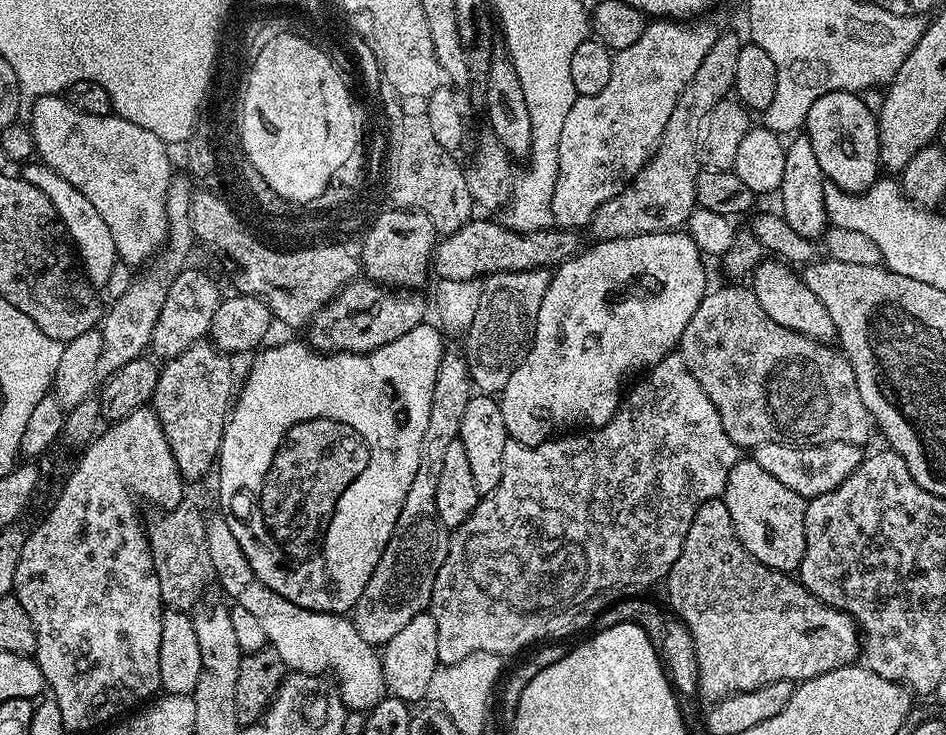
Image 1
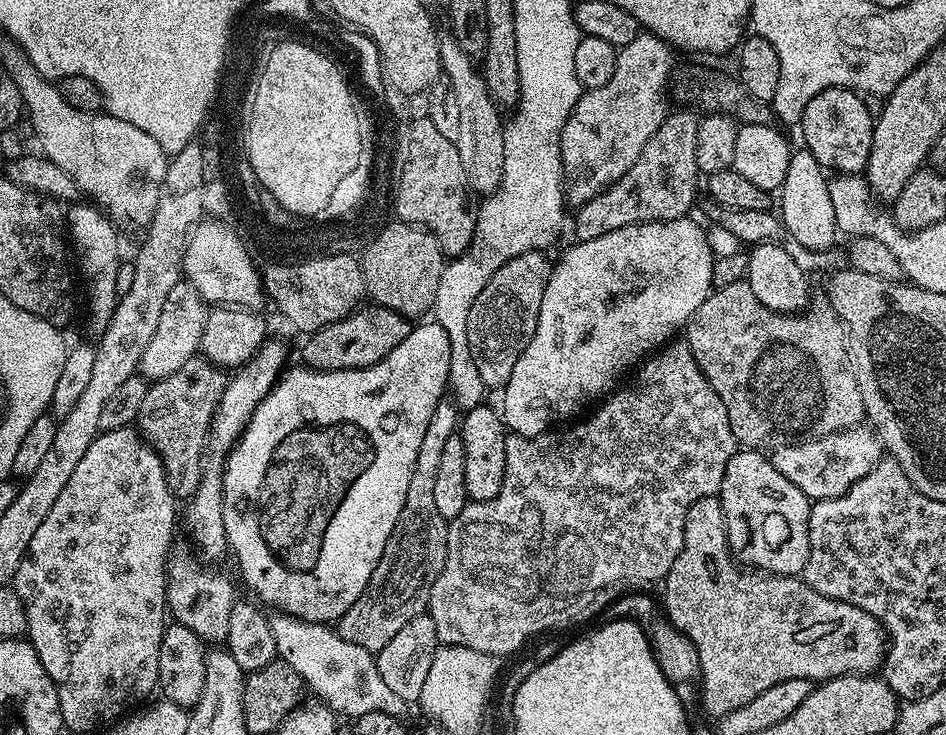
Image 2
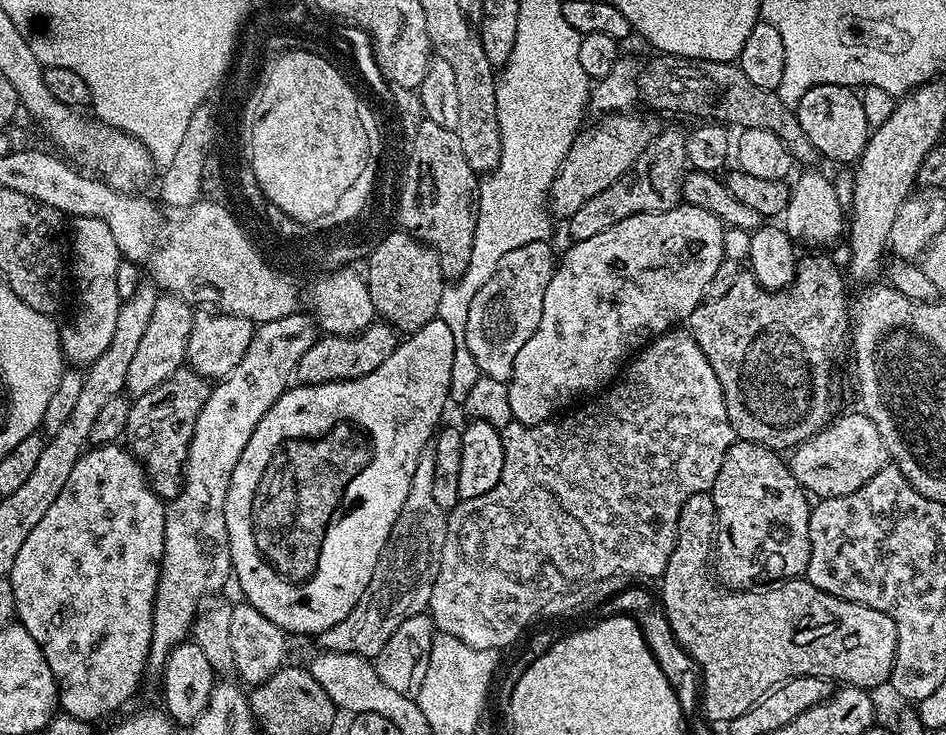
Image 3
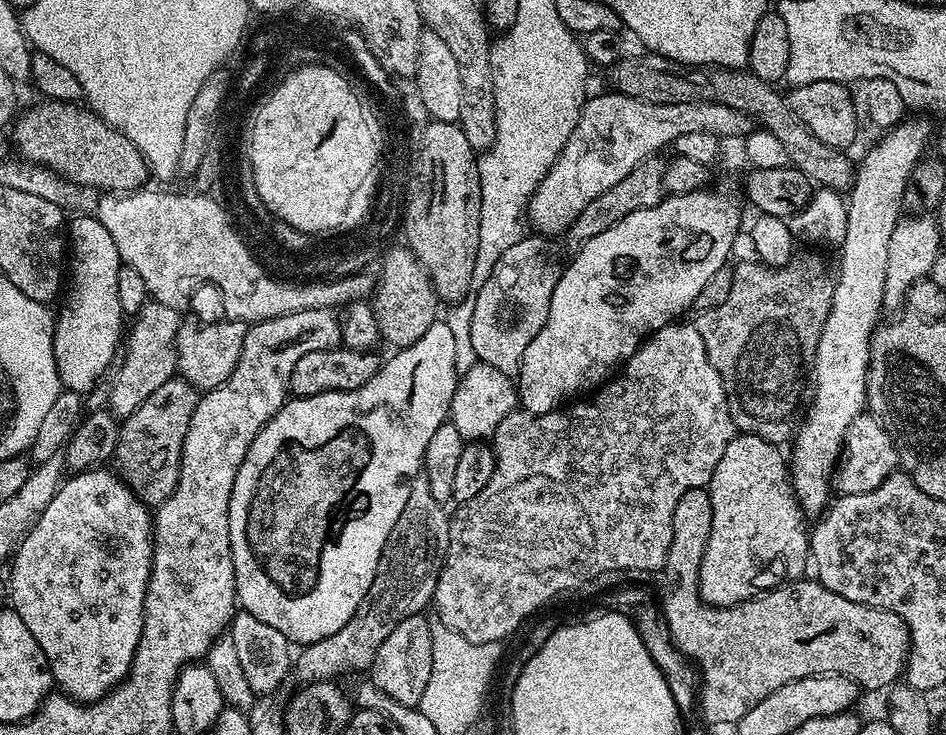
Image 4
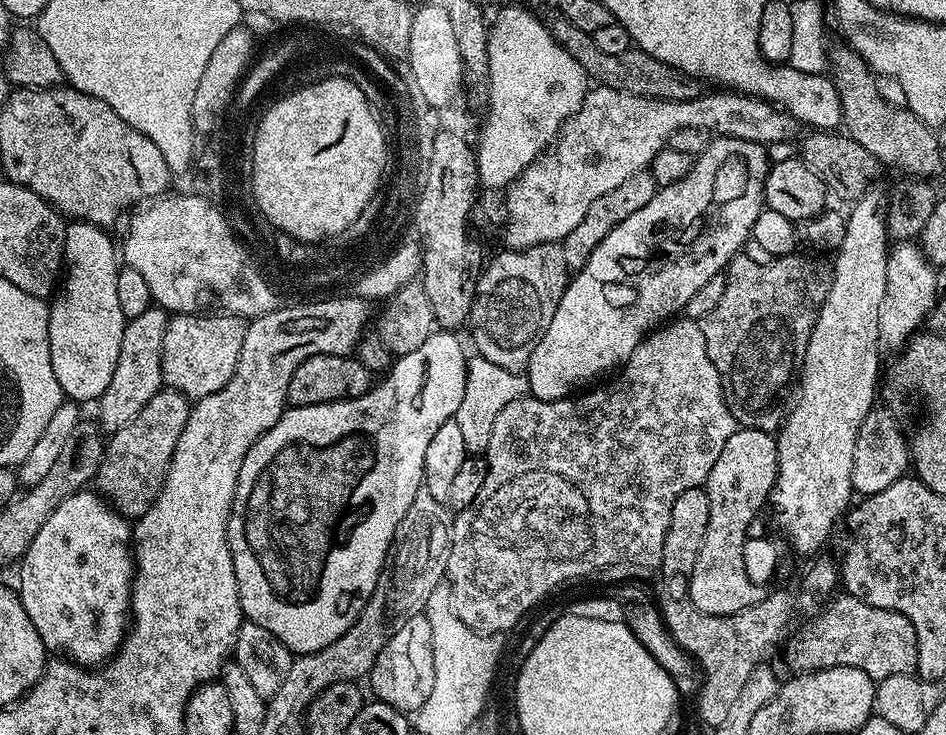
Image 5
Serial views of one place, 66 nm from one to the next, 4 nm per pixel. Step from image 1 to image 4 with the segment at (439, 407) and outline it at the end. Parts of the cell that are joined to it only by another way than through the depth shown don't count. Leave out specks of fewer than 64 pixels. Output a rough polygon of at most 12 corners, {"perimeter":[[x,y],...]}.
{"perimeter":[[422,474],[354,618],[303,645],[297,685],[371,669],[433,603],[450,516]]}

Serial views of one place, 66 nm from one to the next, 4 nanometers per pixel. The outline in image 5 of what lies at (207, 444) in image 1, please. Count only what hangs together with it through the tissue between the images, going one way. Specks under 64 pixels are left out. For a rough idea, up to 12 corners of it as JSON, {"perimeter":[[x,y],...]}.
{"perimeter":[[164,386],[107,437],[94,484],[121,516],[154,503],[192,404]]}

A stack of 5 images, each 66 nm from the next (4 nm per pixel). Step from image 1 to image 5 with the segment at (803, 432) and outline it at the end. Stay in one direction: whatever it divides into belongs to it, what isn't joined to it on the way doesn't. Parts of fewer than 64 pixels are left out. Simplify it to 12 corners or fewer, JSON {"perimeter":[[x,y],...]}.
{"perimeter":[[743,254],[699,321],[739,427],[775,433],[832,285]]}

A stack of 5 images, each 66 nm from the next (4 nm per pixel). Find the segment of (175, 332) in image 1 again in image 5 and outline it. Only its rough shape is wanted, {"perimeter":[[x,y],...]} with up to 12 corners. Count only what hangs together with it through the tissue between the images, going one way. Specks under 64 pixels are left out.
{"perimeter":[[169,313],[127,321],[98,423],[118,431],[164,384]]}

